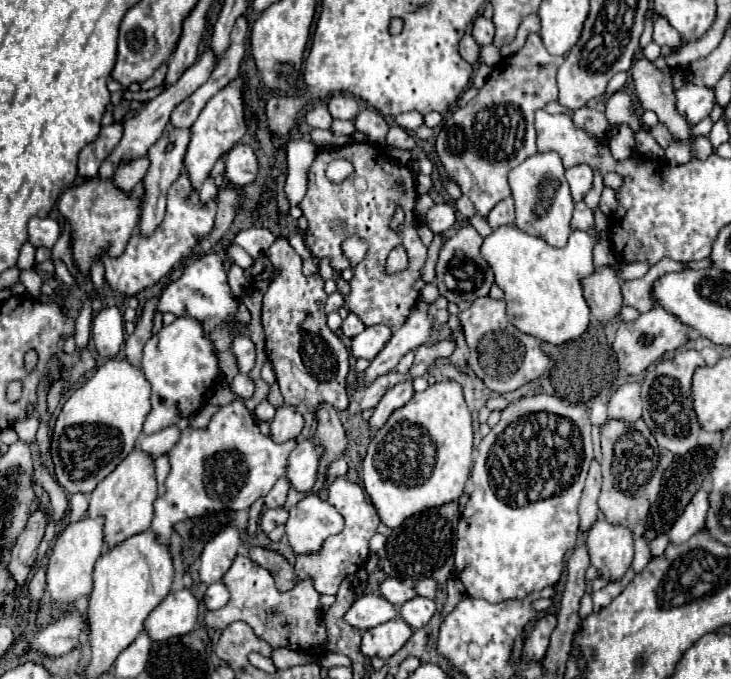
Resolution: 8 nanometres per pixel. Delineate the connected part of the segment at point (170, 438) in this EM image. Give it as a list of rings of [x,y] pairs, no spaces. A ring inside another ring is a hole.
[[[170,426],[166,430],[160,430],[158,434],[152,434],[152,436],[144,436],[140,438],[138,442],[138,448],[142,448],[144,452],[150,452],[154,458],[166,454],[178,440],[180,436],[180,430],[176,426]]]

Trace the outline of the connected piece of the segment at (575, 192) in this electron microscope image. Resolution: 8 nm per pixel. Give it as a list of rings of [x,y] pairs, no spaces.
[[[580,164],[580,166],[566,170],[566,180],[570,184],[574,202],[580,202],[592,190],[592,178],[594,178],[594,172],[586,164]]]

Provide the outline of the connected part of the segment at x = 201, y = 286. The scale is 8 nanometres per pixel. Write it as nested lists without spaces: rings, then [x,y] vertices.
[[[222,248],[222,250],[212,250],[210,254],[186,266],[182,276],[178,280],[172,280],[164,288],[158,300],[158,312],[172,312],[174,316],[192,316],[204,324],[206,332],[212,332],[218,324],[222,324],[230,314],[236,312],[236,300],[230,292],[224,272],[224,262],[228,258],[230,258],[228,248]]]

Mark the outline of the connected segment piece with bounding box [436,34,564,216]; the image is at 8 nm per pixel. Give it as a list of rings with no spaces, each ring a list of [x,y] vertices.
[[[530,34],[524,48],[516,54],[500,60],[490,76],[486,78],[486,84],[480,88],[478,96],[472,98],[464,108],[458,108],[448,122],[444,122],[444,128],[436,136],[436,152],[446,168],[448,176],[456,180],[456,184],[462,188],[462,192],[472,200],[476,212],[480,216],[486,216],[502,198],[510,196],[508,188],[508,172],[522,164],[530,154],[536,154],[536,130],[534,130],[534,112],[544,108],[548,102],[558,100],[558,88],[556,88],[556,72],[558,66],[562,66],[564,56],[550,54],[542,38],[538,34]]]

